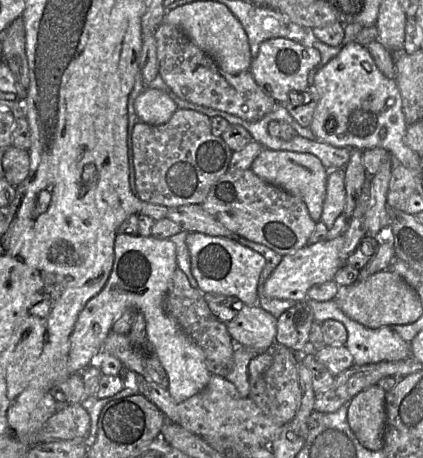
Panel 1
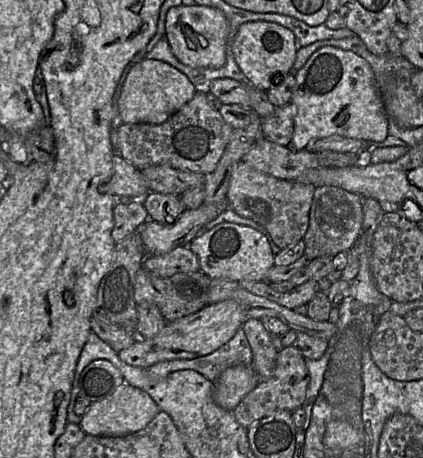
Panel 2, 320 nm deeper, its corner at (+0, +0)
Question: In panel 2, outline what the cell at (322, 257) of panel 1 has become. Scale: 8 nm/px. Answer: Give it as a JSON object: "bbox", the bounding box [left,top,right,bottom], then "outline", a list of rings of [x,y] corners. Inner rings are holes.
{"bbox":[118,300,247,368],"outline":[[[225,300],[207,305],[202,310],[166,323],[154,337],[136,340],[129,348],[118,352],[119,358],[128,365],[148,368],[169,360],[191,360],[206,356],[225,345],[247,320],[242,306],[234,300]]]}

